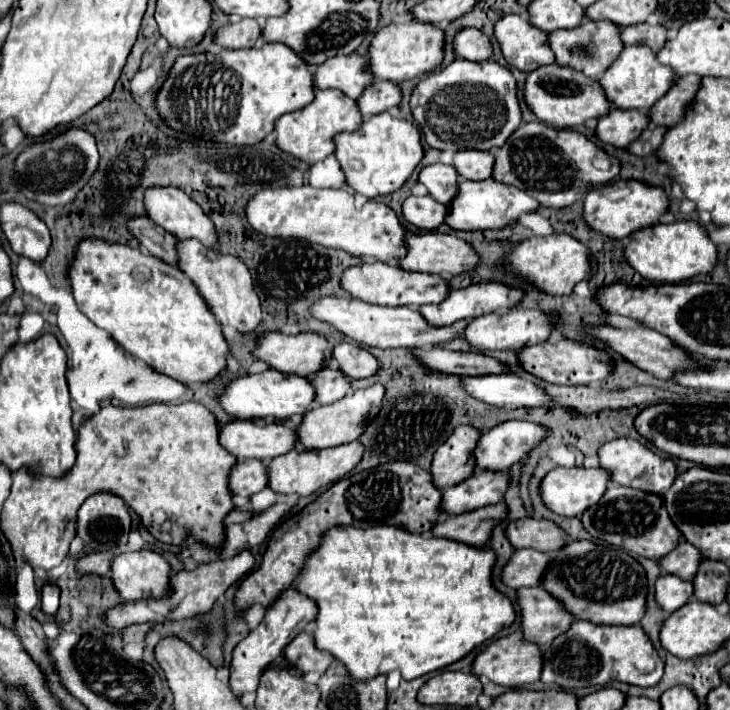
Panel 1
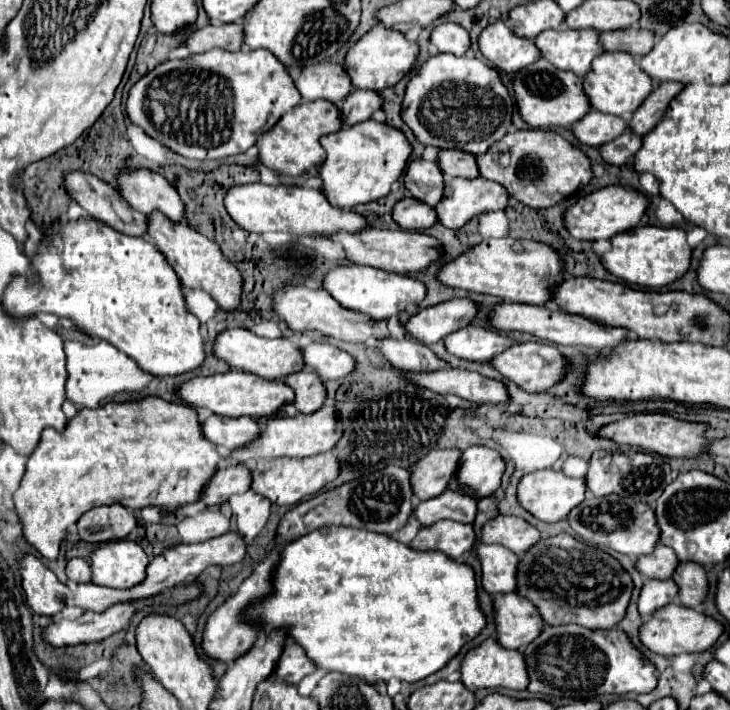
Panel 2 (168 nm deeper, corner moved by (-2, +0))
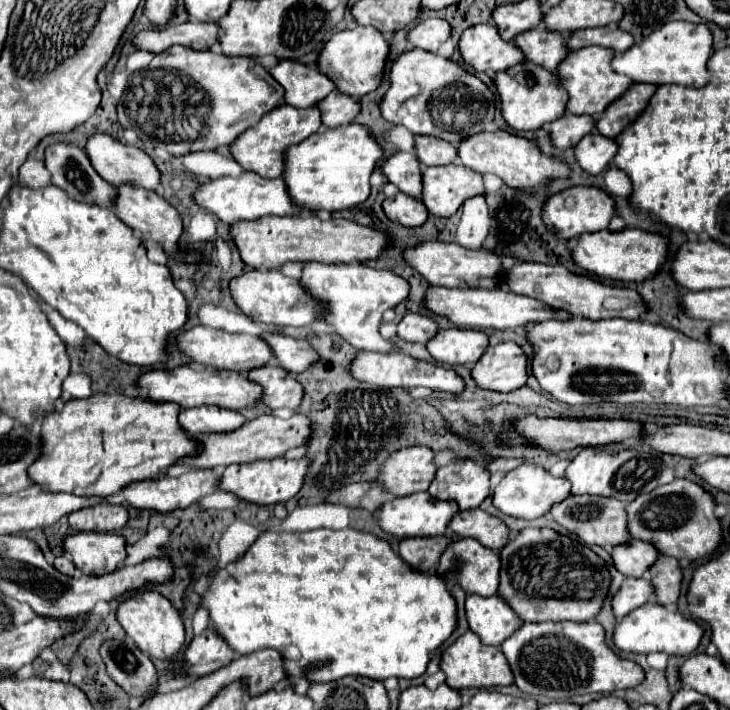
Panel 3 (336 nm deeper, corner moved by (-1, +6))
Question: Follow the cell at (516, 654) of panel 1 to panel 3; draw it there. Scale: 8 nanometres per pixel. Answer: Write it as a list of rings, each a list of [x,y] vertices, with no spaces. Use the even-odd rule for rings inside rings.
[[[465,632],[459,636],[441,656],[439,668],[447,676],[447,686],[453,690],[461,688],[495,688],[495,686],[509,686],[513,682],[513,674],[509,670],[509,664],[505,662],[505,656],[501,654],[501,648],[495,646],[481,646],[481,640],[473,632]]]

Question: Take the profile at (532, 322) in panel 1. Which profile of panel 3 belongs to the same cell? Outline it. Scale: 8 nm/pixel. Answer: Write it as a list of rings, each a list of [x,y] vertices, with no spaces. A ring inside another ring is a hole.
[[[447,328],[447,330],[439,330],[427,342],[427,350],[439,364],[473,366],[485,352],[487,344],[489,344],[487,334],[479,330]]]

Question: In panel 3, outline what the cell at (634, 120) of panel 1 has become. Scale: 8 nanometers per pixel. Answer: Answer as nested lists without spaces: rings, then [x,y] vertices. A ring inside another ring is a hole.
[[[563,114],[561,118],[557,118],[555,122],[551,122],[551,130],[549,130],[549,138],[551,144],[559,150],[567,150],[571,146],[577,146],[577,142],[589,134],[593,130],[593,118],[585,118],[585,116],[571,116],[571,114]]]

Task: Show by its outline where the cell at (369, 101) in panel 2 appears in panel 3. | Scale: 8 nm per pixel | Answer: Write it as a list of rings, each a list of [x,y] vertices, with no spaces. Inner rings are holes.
[[[337,90],[327,94],[327,98],[323,98],[321,102],[317,102],[317,108],[321,110],[321,122],[327,128],[339,128],[351,124],[361,110],[355,98],[349,98],[347,94],[341,94]]]

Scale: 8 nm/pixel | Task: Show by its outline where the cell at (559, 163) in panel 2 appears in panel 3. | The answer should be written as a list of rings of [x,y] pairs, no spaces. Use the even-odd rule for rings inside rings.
[[[495,130],[495,132],[481,132],[481,134],[473,134],[467,140],[461,140],[457,144],[457,156],[459,160],[475,170],[477,174],[495,174],[499,176],[507,186],[513,188],[531,188],[537,184],[543,184],[551,178],[563,178],[567,176],[571,170],[563,160],[555,160],[545,156],[535,142],[527,140],[527,138],[519,138],[513,136],[505,130]]]

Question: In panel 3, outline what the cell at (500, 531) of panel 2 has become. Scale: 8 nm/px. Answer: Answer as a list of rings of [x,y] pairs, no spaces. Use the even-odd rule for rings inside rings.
[[[481,508],[459,512],[449,520],[449,534],[469,536],[479,540],[489,550],[501,550],[509,542],[509,528],[495,516],[483,512]]]

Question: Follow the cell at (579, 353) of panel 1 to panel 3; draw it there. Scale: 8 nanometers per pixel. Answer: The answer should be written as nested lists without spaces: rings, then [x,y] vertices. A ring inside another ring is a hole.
[[[515,342],[491,344],[471,368],[471,378],[481,390],[517,390],[527,382],[527,356]]]

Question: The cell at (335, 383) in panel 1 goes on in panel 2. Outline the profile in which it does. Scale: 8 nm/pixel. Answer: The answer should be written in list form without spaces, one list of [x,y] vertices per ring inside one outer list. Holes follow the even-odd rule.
[[[305,367],[296,374],[290,374],[290,376],[284,378],[284,382],[288,386],[292,386],[292,390],[296,392],[294,406],[302,414],[316,412],[318,408],[324,406],[324,402],[326,402],[326,386],[324,386],[322,378],[312,368]]]

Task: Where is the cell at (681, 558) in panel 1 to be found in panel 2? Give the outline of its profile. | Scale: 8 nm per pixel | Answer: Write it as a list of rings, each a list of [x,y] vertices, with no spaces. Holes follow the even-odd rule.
[[[658,544],[658,548],[652,554],[638,558],[636,568],[646,578],[668,580],[668,578],[672,578],[672,574],[678,568],[678,564],[680,564],[680,560],[678,560],[676,552],[672,548],[668,548],[668,546]]]

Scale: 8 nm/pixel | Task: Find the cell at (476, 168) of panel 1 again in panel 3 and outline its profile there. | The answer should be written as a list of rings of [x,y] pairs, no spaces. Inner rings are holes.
[[[421,134],[415,136],[415,152],[417,152],[417,160],[423,166],[441,166],[457,158],[455,146],[451,146],[449,142],[431,136],[421,136]]]

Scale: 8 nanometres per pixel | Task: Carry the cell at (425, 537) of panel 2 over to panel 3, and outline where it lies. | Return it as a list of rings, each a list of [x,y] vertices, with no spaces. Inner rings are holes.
[[[451,536],[441,538],[407,538],[399,542],[401,558],[419,572],[433,572],[441,550],[451,542]]]

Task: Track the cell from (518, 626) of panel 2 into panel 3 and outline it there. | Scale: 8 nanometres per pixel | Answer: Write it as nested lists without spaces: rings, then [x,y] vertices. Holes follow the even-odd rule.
[[[467,596],[465,616],[469,630],[481,638],[481,644],[489,646],[499,646],[505,638],[509,638],[509,634],[513,634],[513,630],[517,630],[517,626],[523,624],[497,596]]]

